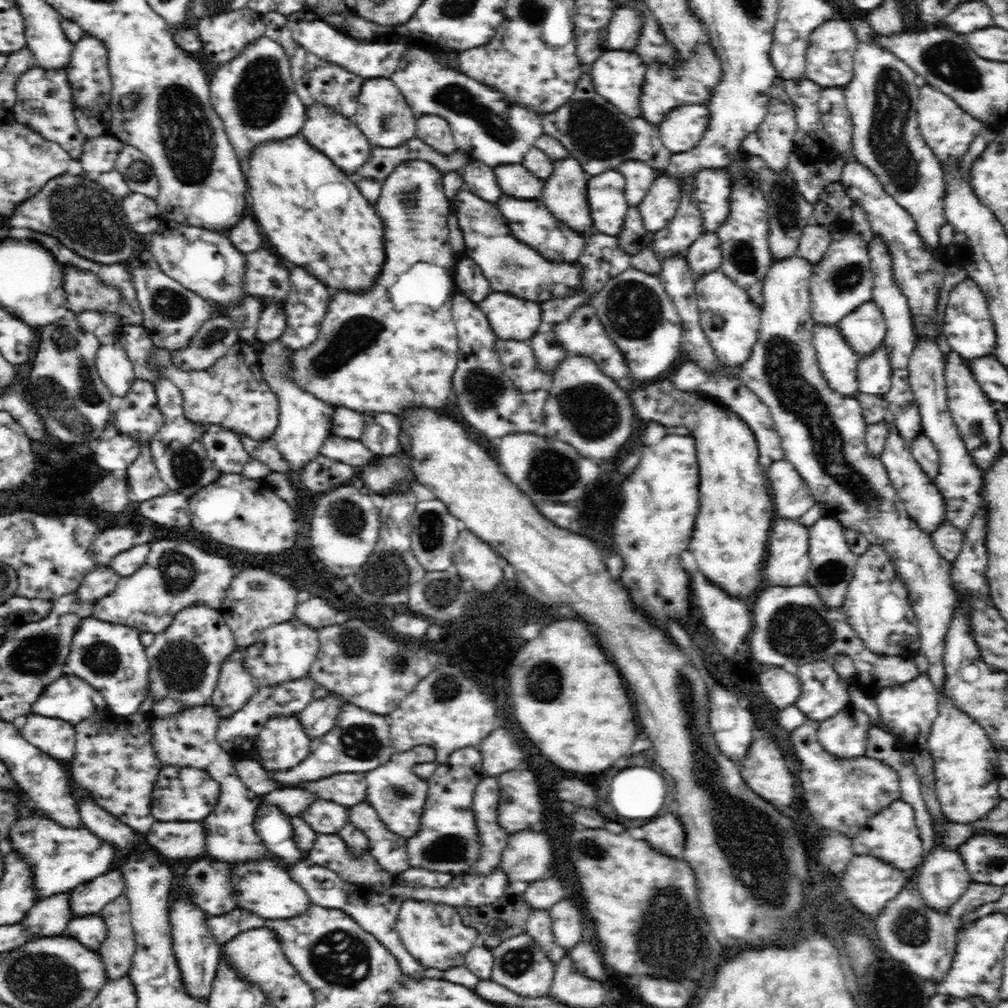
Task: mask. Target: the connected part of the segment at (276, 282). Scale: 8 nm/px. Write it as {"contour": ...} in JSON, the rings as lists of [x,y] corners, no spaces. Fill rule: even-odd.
{"contour":[[[258,249],[248,254],[244,253],[244,257],[246,295],[261,300],[271,297],[274,301],[283,301],[290,296],[289,271],[280,265],[276,254]]]}

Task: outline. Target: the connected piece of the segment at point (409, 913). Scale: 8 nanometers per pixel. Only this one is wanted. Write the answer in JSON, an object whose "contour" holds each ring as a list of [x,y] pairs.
{"contour":[[[408,899],[401,902],[395,927],[401,943],[406,950],[424,968],[448,970],[464,965],[466,953],[474,947],[480,947],[481,937],[473,928],[468,928],[460,922],[460,914],[448,904],[428,900]]]}

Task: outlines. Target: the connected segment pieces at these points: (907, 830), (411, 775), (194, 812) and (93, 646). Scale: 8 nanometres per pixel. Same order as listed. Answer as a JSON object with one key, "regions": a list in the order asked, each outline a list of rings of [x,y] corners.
{"regions":[[[[902,799],[892,802],[868,820],[860,832],[852,837],[852,843],[855,854],[877,857],[898,870],[913,869],[922,858],[922,842],[914,807]]],[[[397,752],[396,756],[390,757],[390,760],[387,760],[382,766],[365,774],[366,803],[374,808],[378,818],[390,832],[402,838],[410,838],[417,833],[418,827],[421,826],[421,814],[428,793],[426,780],[413,772],[415,764],[416,754],[414,752],[406,752],[406,754]]],[[[185,766],[161,768],[152,793],[151,815],[156,822],[199,822],[216,806],[220,785],[206,771]]],[[[93,616],[82,619],[80,626],[72,636],[72,647],[65,658],[68,673],[84,679],[90,686],[98,689],[107,703],[107,707],[116,716],[130,716],[137,712],[137,708],[145,700],[149,684],[149,661],[145,653],[145,646],[139,639],[140,632],[121,624],[107,623]]]]}

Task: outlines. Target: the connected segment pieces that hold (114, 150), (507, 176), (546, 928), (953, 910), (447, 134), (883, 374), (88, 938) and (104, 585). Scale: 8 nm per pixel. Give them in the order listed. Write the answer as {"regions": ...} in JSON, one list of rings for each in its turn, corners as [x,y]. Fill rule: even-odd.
{"regions":[[[[112,135],[88,138],[84,142],[84,154],[80,158],[83,172],[114,171],[118,154],[122,152],[124,143]]],[[[507,164],[493,167],[493,173],[502,194],[516,196],[519,199],[536,198],[541,193],[542,180],[534,178],[520,164]]],[[[531,910],[525,922],[525,933],[554,965],[568,953],[558,946],[551,931],[551,918],[546,910]]],[[[971,882],[966,892],[955,902],[949,910],[949,915],[962,919],[968,912],[972,913],[979,906],[1000,900],[1003,886],[993,884],[980,884]]],[[[436,115],[417,117],[415,136],[438,152],[449,153],[458,148],[449,122]]],[[[883,345],[859,362],[857,392],[882,396],[891,387],[891,370]]],[[[98,914],[70,919],[64,934],[97,952],[107,935],[105,921]]],[[[103,565],[87,572],[74,593],[82,604],[91,601],[96,603],[100,598],[108,596],[116,588],[119,580],[120,576],[108,565]]]]}

